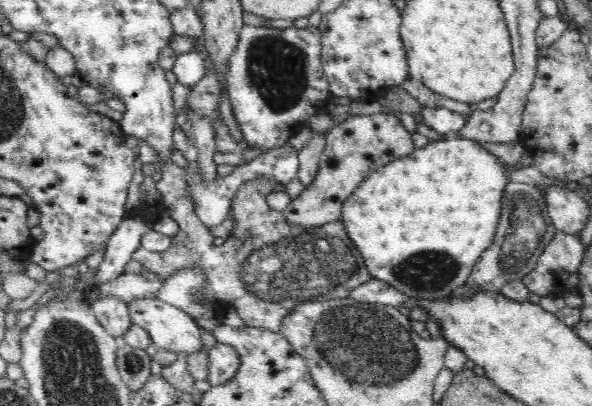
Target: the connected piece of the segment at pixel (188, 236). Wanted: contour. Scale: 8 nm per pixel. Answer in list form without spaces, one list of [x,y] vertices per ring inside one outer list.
[[[167,164],[167,167],[164,167],[161,180],[156,183],[156,188],[163,196],[162,202],[166,207],[166,214],[177,222],[180,231],[172,238],[172,247],[167,251],[156,253],[139,247],[132,254],[131,261],[141,263],[145,270],[158,273],[163,277],[163,281],[167,280],[171,273],[182,268],[203,268],[207,277],[207,287],[203,291],[203,296],[207,302],[213,304],[212,306],[221,320],[225,306],[234,307],[246,325],[279,332],[282,321],[291,311],[292,306],[307,304],[309,301],[348,298],[353,289],[369,283],[373,278],[365,266],[361,253],[354,248],[353,241],[347,236],[341,220],[327,223],[327,225],[319,226],[317,229],[301,225],[290,227],[283,212],[271,210],[265,200],[265,197],[273,191],[267,180],[247,182],[241,186],[232,204],[235,229],[230,237],[225,239],[225,243],[221,247],[213,245],[215,236],[211,234],[196,214],[186,169],[176,164]]]

